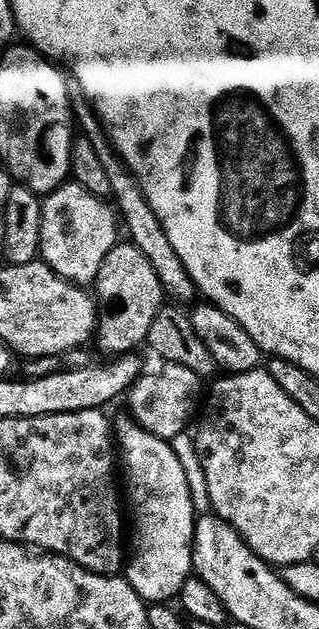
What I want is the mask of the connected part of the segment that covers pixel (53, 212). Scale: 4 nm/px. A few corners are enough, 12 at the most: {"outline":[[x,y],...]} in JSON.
{"outline":[[62,184],[43,200],[39,255],[94,285],[120,240],[108,201]]}

